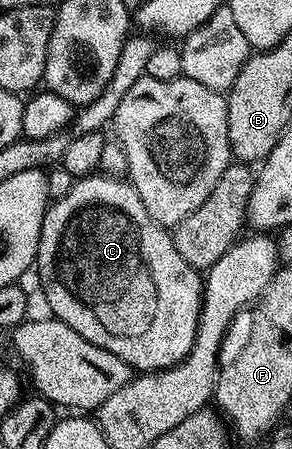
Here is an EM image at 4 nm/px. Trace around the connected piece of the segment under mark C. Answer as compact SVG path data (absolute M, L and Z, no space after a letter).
M94 174L92 176L82 176L74 179L73 185L67 194L54 199L45 210L43 226L41 227L41 237L37 247L37 259L35 261L35 273L41 279L41 288L45 291L45 300L49 303L49 308L56 319L61 320L75 334L83 334L87 342L99 346L103 350L111 350L123 362L127 362L130 369L138 373L160 372L163 368L175 366L180 360L185 360L189 356L191 346L197 341L197 328L199 327L199 314L201 313L201 294L203 291L203 276L200 271L192 268L176 249L170 229L164 224L155 222L151 214L147 214L147 206L143 206L143 198L133 189L132 183L128 179L107 176L104 174Z

